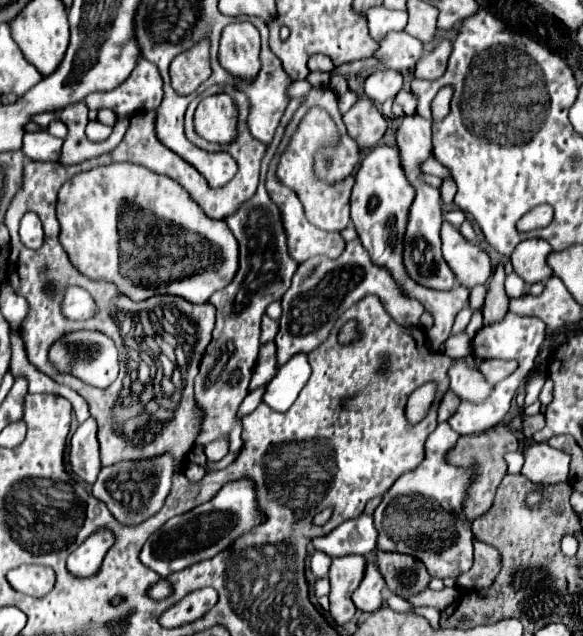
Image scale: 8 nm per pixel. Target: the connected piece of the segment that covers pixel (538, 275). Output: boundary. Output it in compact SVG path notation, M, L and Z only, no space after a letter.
M528 239L518 249L514 249L510 261L514 267L514 273L522 277L528 285L540 283L546 277L552 275L552 269L548 267L546 259L552 253L548 241L542 239Z

